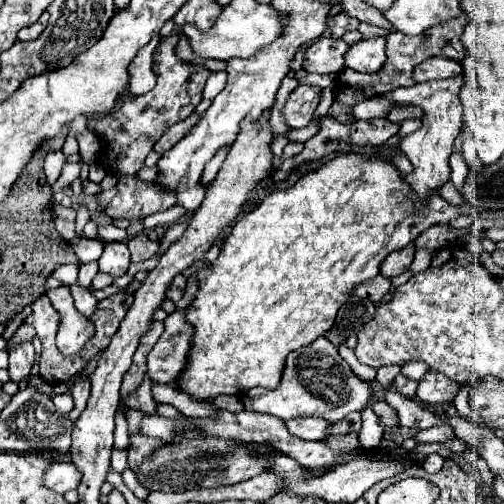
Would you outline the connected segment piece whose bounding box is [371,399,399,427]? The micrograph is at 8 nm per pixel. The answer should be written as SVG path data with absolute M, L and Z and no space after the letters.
M375 399L375 401L371 403L371 407L373 407L373 409L375 409L375 413L379 415L379 419L381 419L381 425L383 425L383 427L395 427L395 425L399 425L399 419L397 419L395 409L391 409L385 401Z

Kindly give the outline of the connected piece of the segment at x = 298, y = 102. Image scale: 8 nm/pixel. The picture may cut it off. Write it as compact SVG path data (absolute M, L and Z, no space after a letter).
M299 85L287 99L285 121L289 127L307 127L321 101L321 89L315 85Z

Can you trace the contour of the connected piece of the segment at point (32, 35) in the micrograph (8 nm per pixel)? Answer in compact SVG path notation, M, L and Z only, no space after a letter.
M45 11L45 13L39 17L39 21L35 21L33 25L29 25L29 27L25 27L25 29L21 29L21 31L17 33L17 39L19 39L19 41L33 41L33 39L37 39L39 33L45 29L47 19L49 19L49 13Z

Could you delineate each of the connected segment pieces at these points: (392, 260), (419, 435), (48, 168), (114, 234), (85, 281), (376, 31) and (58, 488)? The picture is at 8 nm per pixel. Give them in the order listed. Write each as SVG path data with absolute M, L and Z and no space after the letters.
M407 245L405 249L401 251L393 251L383 263L381 263L381 275L387 277L387 279L393 279L401 273L405 273L411 263L413 263L413 255L415 255L415 247L413 245Z
M439 425L426 430L418 431L413 438L421 443L444 443L452 439L452 435L453 437L455 436L449 426Z
M51 151L47 157L45 157L45 177L49 181L49 185L53 185L59 175L61 175L61 169L63 165L67 163L67 155L63 151Z
M107 225L107 227L99 227L99 237L103 241L125 241L127 239L127 231L119 229L115 225Z
M97 261L95 263L87 263L87 265L81 265L81 269L79 269L79 285L85 287L85 289L89 289L93 277L97 275L97 271L99 271L97 269Z
M361 23L359 31L363 33L363 37L387 37L391 33L389 29L381 29L381 27L375 27L375 25L369 25L369 23Z
M57 461L53 465L49 465L49 469L45 469L45 487L53 489L55 493L65 493L69 489L75 489L79 485L81 473L75 469L75 465L71 465L71 461Z

